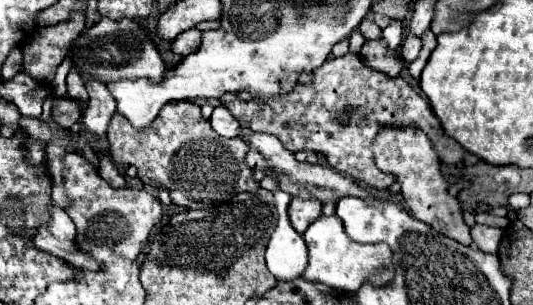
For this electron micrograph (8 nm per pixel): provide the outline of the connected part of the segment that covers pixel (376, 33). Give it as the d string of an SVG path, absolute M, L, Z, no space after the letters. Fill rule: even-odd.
M366 18L366 22L362 22L362 24L358 26L358 30L362 32L362 36L364 36L366 40L376 40L376 38L380 38L380 32L382 32L370 18Z

